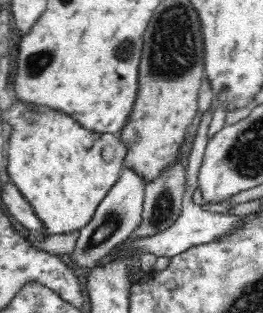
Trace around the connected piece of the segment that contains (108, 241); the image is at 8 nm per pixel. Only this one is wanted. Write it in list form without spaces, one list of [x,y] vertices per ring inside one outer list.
[[[123,169],[116,184],[98,205],[92,222],[79,231],[77,244],[74,246],[72,255],[69,255],[72,263],[89,269],[101,264],[105,256],[109,256],[117,245],[126,241],[126,238],[134,233],[135,228],[138,228],[141,222],[140,214],[142,214],[145,185],[142,177],[138,177],[134,170]]]

